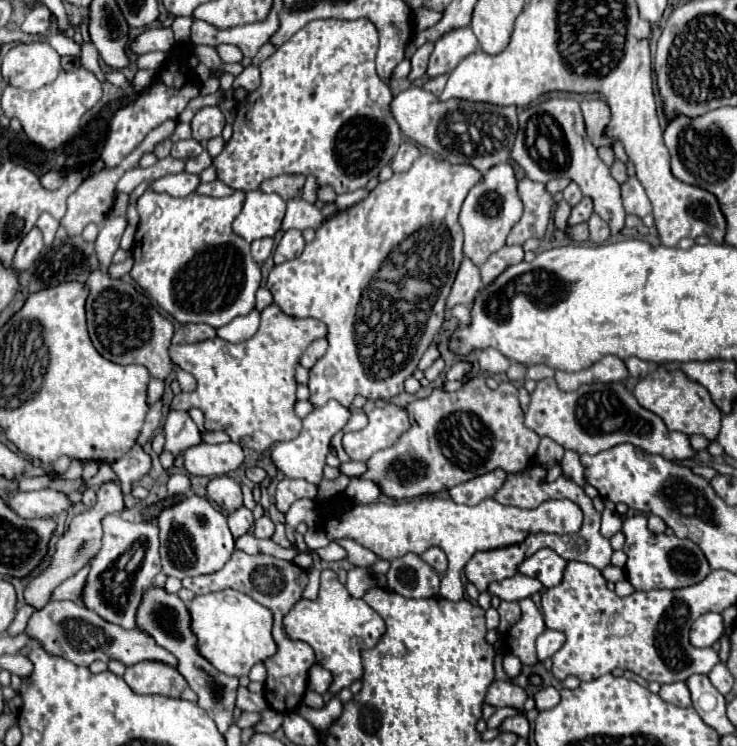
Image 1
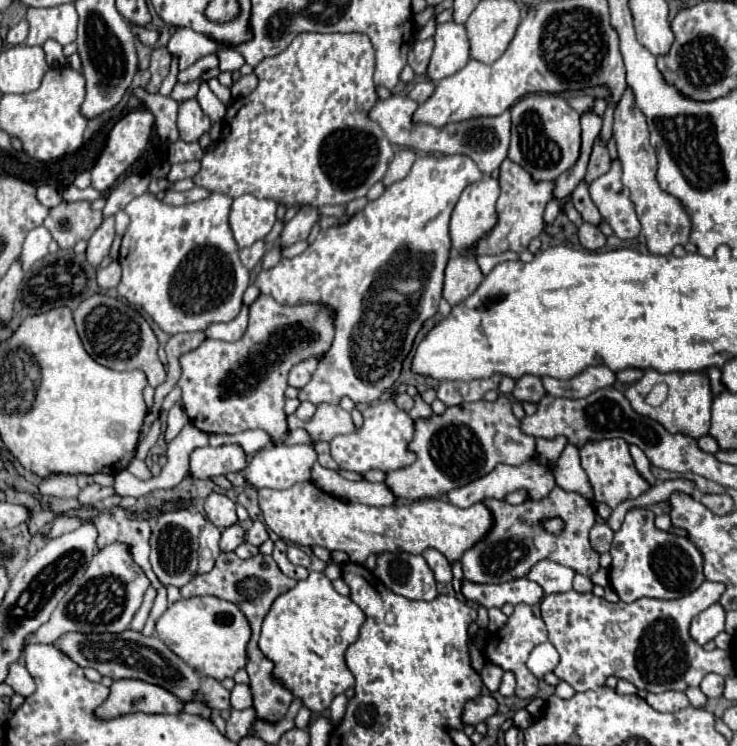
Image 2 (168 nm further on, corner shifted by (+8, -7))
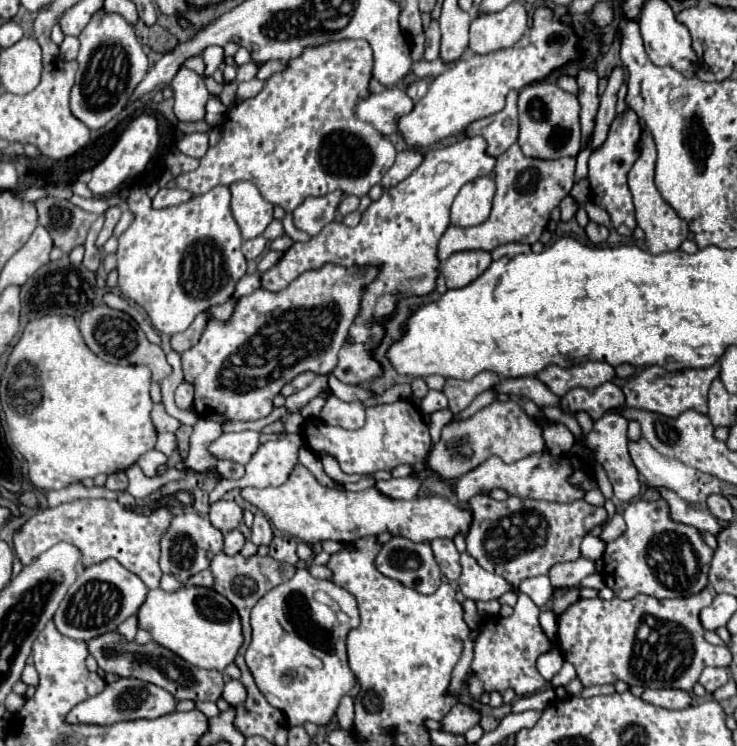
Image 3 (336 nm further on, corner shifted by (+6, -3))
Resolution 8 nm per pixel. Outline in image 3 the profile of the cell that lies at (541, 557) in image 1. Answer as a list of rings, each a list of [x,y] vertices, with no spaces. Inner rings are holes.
[[[577,559],[571,563],[557,563],[549,569],[549,579],[555,591],[579,585],[583,577],[595,573],[595,563],[591,559]]]

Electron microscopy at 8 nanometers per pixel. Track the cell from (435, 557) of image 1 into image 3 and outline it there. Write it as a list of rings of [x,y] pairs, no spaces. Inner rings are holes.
[[[435,539],[435,541],[431,541],[431,547],[433,547],[433,555],[437,559],[437,565],[439,565],[441,573],[449,581],[455,581],[461,573],[461,565],[459,565],[459,553],[457,553],[453,541]]]

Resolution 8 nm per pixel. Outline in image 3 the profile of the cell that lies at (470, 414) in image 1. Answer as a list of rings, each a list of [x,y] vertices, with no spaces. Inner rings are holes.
[[[493,401],[489,407],[477,411],[469,419],[447,423],[441,431],[441,439],[433,445],[427,457],[425,469],[429,469],[441,481],[455,481],[493,455],[501,457],[505,463],[515,463],[523,459],[523,455],[533,455],[545,449],[541,431],[543,429],[529,415],[525,415],[515,401]]]

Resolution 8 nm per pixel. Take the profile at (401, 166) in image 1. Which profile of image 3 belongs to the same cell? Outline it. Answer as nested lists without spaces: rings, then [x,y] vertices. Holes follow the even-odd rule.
[[[407,149],[407,151],[401,151],[397,153],[397,159],[393,163],[393,167],[383,175],[383,189],[389,189],[393,185],[397,185],[399,181],[403,181],[405,177],[409,177],[413,173],[413,169],[417,169],[423,161],[423,155],[415,149]]]

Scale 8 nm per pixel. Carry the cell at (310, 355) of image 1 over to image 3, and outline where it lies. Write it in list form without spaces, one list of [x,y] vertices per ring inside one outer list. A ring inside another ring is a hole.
[[[305,371],[305,373],[301,373],[301,375],[297,375],[291,383],[287,383],[285,387],[283,387],[283,395],[287,397],[287,395],[291,395],[291,393],[295,393],[295,391],[299,391],[299,389],[303,389],[303,387],[307,387],[311,381],[315,379],[315,373],[311,373],[311,371]]]

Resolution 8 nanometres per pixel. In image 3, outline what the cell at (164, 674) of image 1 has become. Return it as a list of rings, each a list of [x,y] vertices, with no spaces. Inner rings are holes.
[[[117,679],[113,683],[107,683],[105,691],[101,691],[99,695],[79,703],[77,707],[73,707],[67,715],[69,723],[93,723],[93,725],[113,725],[117,721],[131,721],[131,719],[155,719],[161,715],[167,715],[171,711],[175,711],[175,697],[141,679]]]

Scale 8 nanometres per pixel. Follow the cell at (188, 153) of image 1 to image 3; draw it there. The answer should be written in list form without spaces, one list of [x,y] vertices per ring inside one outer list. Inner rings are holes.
[[[191,133],[191,135],[185,135],[177,143],[177,147],[185,155],[195,157],[195,159],[201,159],[207,153],[207,133]]]

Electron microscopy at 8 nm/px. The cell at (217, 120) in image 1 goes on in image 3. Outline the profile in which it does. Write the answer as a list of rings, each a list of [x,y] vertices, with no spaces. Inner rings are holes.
[[[181,67],[171,81],[171,87],[175,91],[175,117],[183,123],[203,121],[205,105],[209,99],[209,91],[205,87],[203,77],[187,67]]]

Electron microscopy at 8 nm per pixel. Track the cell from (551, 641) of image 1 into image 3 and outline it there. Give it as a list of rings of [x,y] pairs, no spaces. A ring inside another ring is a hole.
[[[551,647],[549,651],[545,651],[539,659],[537,659],[537,671],[549,681],[563,665],[563,657],[561,657],[561,651]]]

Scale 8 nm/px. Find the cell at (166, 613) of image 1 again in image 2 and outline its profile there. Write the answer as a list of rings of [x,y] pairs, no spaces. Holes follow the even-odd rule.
[[[189,701],[189,703],[185,703],[185,711],[187,711],[187,713],[193,713],[193,715],[201,715],[201,717],[205,717],[205,719],[209,719],[209,713],[211,713],[211,709],[209,709],[207,705],[199,703],[199,701]]]

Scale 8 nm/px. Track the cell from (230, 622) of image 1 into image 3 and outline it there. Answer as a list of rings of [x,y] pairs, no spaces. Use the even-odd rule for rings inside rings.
[[[181,587],[175,593],[153,589],[137,615],[139,629],[147,629],[159,645],[175,651],[181,659],[201,669],[223,671],[235,661],[235,655],[243,645],[239,613],[227,597],[211,589],[205,591],[203,587]]]

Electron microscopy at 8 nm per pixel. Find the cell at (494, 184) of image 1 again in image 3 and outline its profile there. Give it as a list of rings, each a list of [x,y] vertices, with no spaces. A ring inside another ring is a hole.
[[[479,177],[459,191],[451,207],[451,225],[473,227],[487,221],[497,187],[493,177]]]

